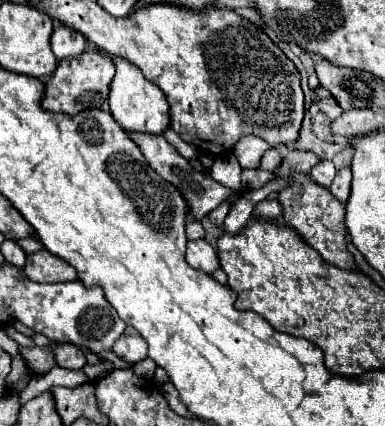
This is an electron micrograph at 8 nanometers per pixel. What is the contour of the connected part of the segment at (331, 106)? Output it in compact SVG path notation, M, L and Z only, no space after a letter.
M329 97L329 99L315 99L315 103L319 107L319 111L329 115L331 121L335 121L339 117L339 105L337 105L337 101L333 97Z

